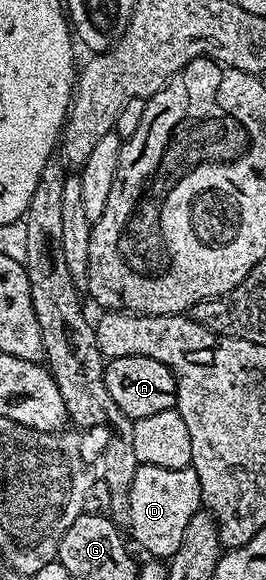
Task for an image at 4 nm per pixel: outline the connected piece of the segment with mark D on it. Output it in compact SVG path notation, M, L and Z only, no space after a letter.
M140 464L130 486L129 510L126 523L132 527L132 536L152 558L171 558L182 546L182 534L196 512L201 511L198 474L191 466L166 470L162 466Z

